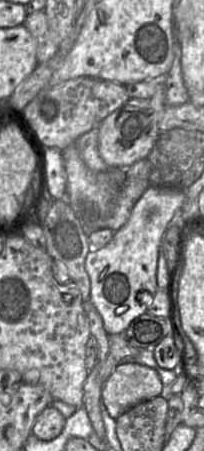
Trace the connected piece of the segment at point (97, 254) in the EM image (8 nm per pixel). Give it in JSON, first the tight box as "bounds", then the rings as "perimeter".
{"bounds":[85,186,186,335],"perimeter":[[[149,186],[135,202],[127,222],[114,232],[112,240],[97,250],[89,251],[85,259],[85,269],[90,279],[90,301],[100,313],[104,328],[109,335],[124,332],[130,323],[144,314],[157,291],[157,265],[161,243],[165,231],[176,212],[186,200],[186,191]]]}

